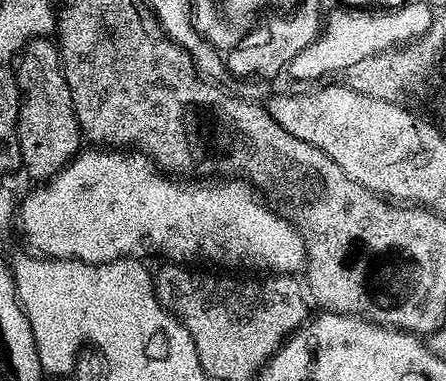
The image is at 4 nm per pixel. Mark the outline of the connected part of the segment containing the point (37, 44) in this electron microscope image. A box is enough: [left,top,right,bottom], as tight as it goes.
[16,36,84,182]

